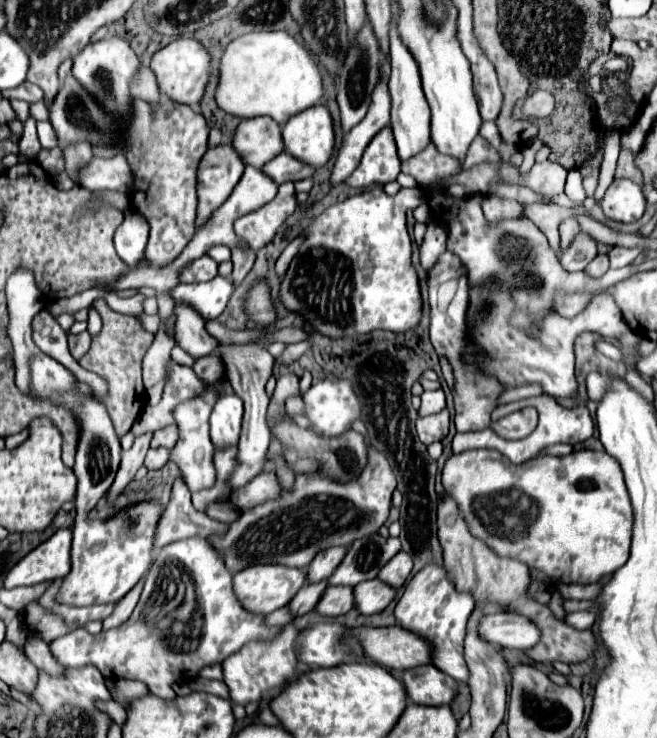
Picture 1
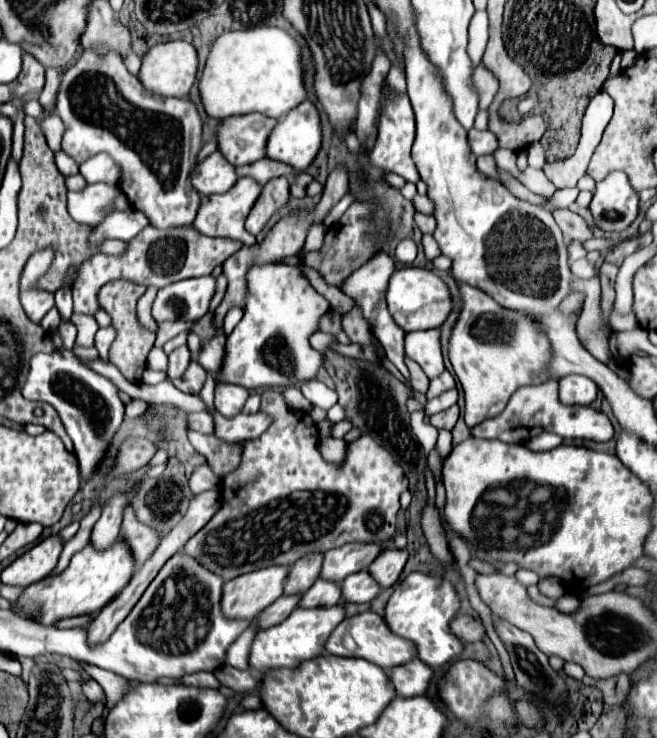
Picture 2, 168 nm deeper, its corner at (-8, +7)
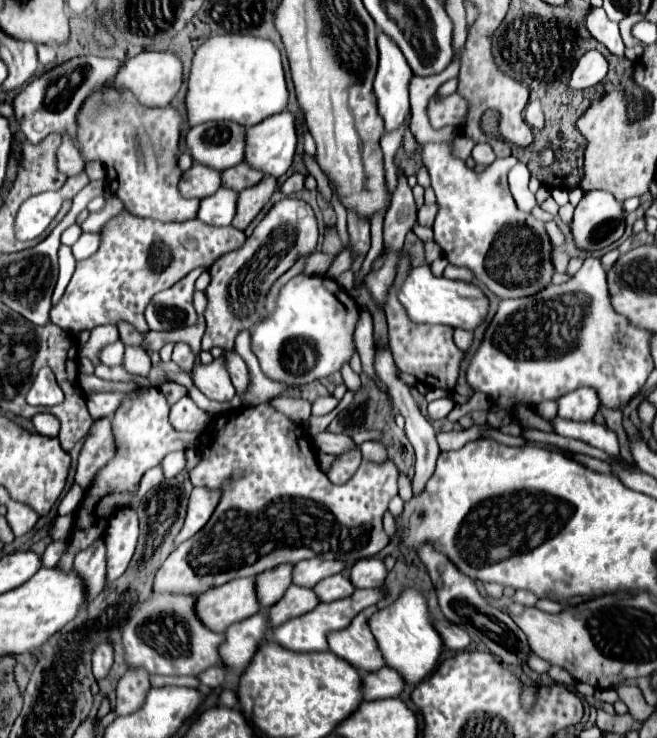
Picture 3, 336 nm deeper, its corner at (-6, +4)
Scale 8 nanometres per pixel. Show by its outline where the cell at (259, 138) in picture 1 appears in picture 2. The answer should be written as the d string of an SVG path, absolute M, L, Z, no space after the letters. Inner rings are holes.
M262 113L228 117L216 129L218 151L222 151L232 165L254 163L266 157L266 139L276 123L276 119Z

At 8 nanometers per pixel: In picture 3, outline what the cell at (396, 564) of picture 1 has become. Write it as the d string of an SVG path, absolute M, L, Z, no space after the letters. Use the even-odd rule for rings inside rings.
M376 558L360 560L360 562L356 562L350 568L350 582L356 588L376 588L376 586L382 586L384 578L386 578L384 562L376 560Z

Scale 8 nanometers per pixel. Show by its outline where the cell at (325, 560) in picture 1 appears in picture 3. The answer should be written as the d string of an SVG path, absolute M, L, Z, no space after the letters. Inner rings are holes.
M292 564L274 566L272 570L264 570L264 574L256 574L256 594L260 594L262 610L268 610L272 604L276 604L290 584Z

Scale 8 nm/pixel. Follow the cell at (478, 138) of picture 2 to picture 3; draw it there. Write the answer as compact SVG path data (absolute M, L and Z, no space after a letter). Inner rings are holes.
M458 134L458 136L452 140L452 152L454 152L454 156L460 158L460 160L466 160L466 158L470 156L472 148L474 148L474 142L472 142L470 138L462 136L462 134Z

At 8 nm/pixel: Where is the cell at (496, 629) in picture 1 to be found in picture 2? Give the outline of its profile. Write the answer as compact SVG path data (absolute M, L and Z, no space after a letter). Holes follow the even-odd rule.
M458 615L454 621L452 621L452 631L466 643L472 643L472 641L482 641L484 635L486 635L486 629L484 629L484 623L480 619L474 619L470 615Z

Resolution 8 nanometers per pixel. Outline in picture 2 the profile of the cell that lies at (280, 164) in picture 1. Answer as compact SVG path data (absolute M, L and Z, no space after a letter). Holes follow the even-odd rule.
M264 157L264 159L256 161L256 163L238 167L238 177L252 177L262 185L268 183L270 179L282 177L282 175L292 177L292 175L296 175L296 171L290 165L286 165L282 161L276 161L276 159L268 159L268 157Z

